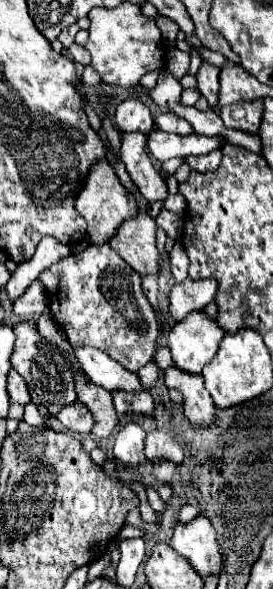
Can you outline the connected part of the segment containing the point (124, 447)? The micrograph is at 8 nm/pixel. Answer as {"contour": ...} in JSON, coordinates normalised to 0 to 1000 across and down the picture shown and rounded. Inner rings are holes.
{"contour":[[[498,718],[447,725],[425,739],[418,779],[484,796],[535,789],[542,779],[527,772],[527,742],[535,742],[535,735]]]}

